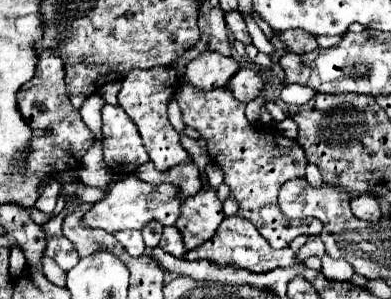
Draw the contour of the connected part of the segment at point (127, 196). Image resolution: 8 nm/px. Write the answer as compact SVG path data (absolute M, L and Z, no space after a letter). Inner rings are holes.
M127 175L125 179L111 185L107 197L93 205L93 209L83 217L83 223L89 227L99 227L107 233L123 231L123 229L143 229L149 221L159 221L163 225L175 225L179 217L179 187L173 183L151 185L141 181L137 175Z

